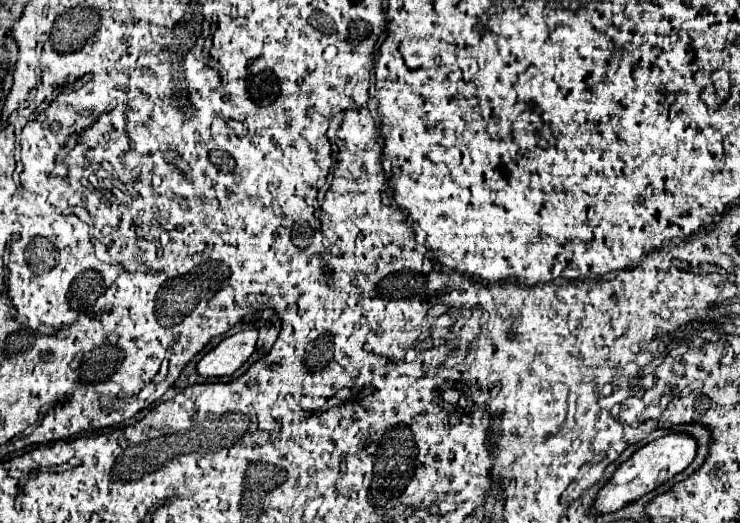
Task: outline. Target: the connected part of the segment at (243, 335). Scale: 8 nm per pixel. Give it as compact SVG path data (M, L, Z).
M244 330L224 338L196 364L196 372L204 378L220 378L234 374L254 352L258 340L256 330Z

